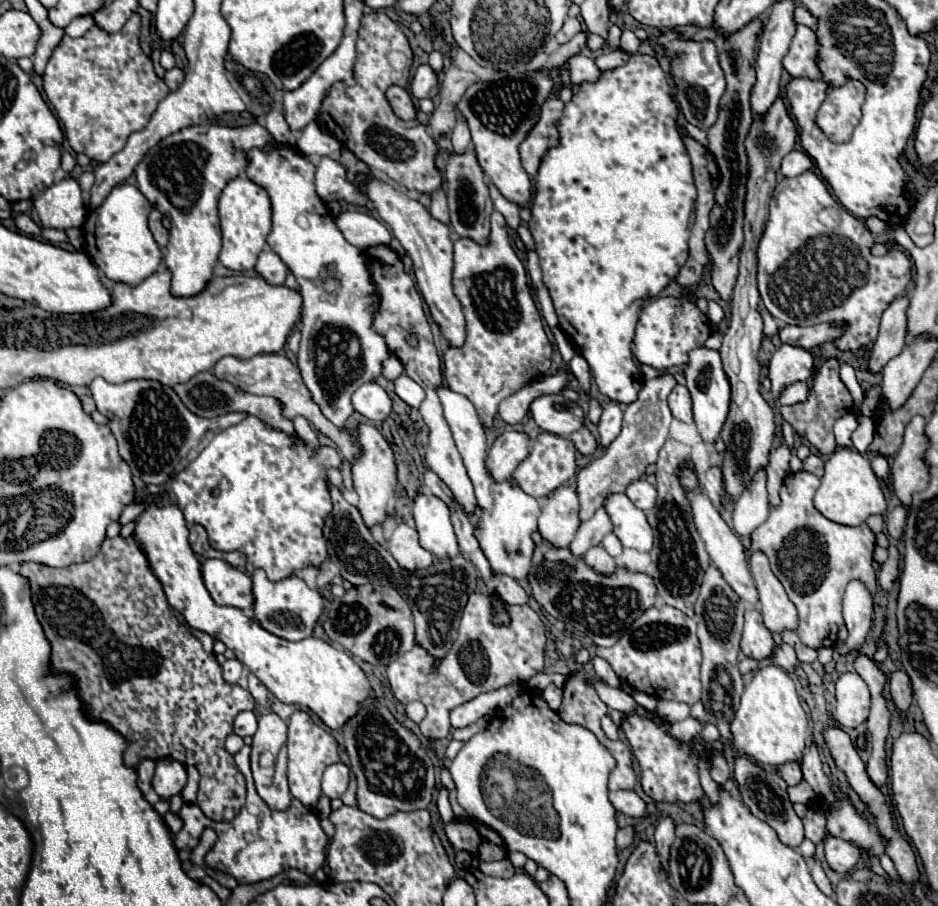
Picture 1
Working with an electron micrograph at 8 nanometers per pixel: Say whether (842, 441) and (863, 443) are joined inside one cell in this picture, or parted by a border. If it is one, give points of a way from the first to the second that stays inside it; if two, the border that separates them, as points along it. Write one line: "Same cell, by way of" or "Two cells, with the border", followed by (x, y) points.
Two cells, with the border (852, 447), (852, 434), (859, 425), (859, 421), (857, 418), (858, 411)

